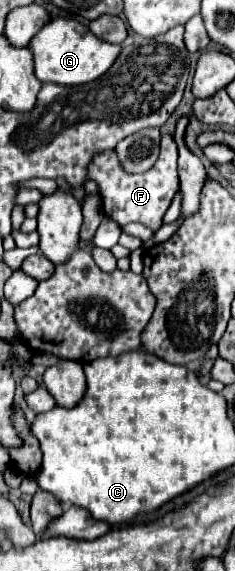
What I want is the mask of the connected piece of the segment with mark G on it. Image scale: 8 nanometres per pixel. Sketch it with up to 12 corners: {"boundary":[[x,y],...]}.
{"boundary":[[73,18],[31,40],[41,82],[79,86],[121,52]]}

